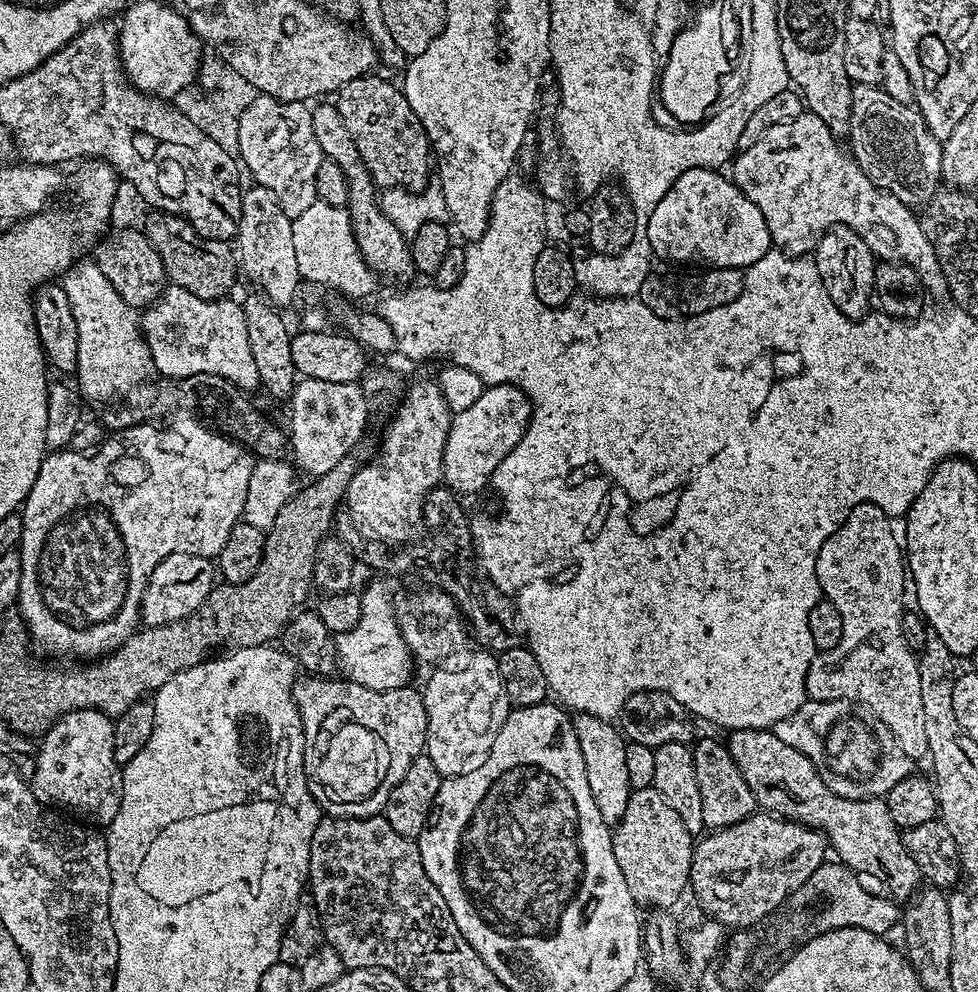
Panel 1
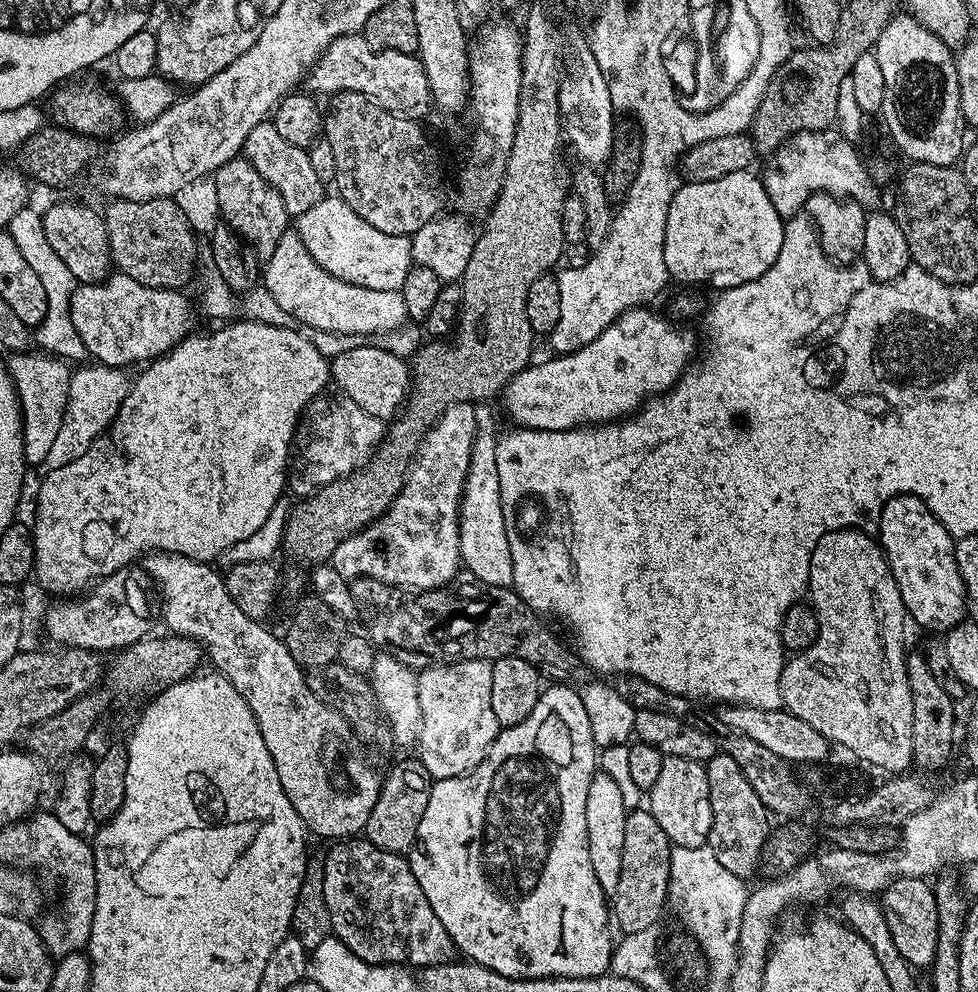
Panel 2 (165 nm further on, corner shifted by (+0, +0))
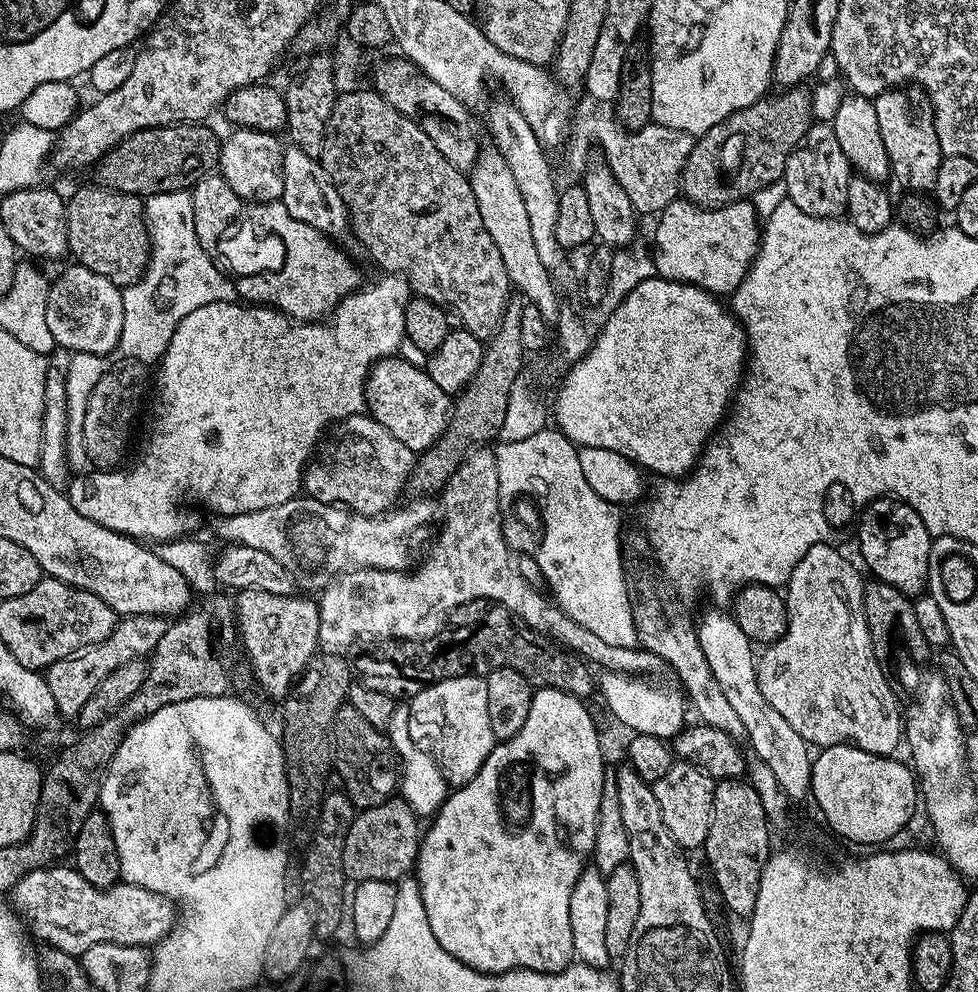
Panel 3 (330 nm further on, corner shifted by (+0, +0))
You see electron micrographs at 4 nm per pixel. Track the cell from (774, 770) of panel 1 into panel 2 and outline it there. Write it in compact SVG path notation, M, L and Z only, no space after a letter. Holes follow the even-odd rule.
M900 876L879 893L878 899L886 926L890 926L890 938L894 938L894 946L898 946L898 954L902 954L913 969L931 969L938 950L938 902L933 885L924 878Z

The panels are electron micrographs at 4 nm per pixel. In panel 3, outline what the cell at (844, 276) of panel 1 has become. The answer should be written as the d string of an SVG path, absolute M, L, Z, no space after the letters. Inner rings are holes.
M813 123L799 147L793 150L786 162L782 179L787 199L811 216L818 218L840 218L845 215L847 206L847 184L852 180L854 169L849 164L846 154L835 138L831 123Z

